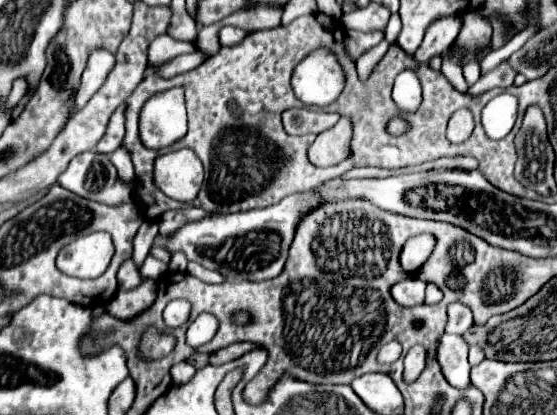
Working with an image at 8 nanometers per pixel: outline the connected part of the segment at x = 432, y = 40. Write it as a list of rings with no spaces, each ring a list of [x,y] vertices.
[[[447,16],[447,18],[439,18],[431,24],[431,28],[427,28],[423,44],[419,46],[419,50],[413,54],[415,62],[419,64],[429,64],[429,60],[433,56],[441,56],[457,38],[461,28],[461,18],[459,16]]]

